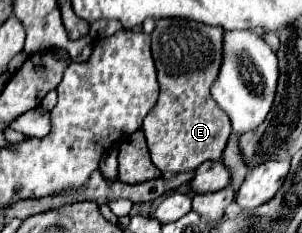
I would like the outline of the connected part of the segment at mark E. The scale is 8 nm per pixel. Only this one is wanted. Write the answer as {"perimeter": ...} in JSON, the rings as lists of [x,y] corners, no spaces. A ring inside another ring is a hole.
{"perimeter":[[[160,19],[156,21],[156,29],[152,33],[152,57],[154,57],[154,63],[156,63],[156,69],[158,69],[158,83],[160,83],[160,97],[158,97],[158,103],[156,107],[146,115],[144,119],[144,137],[146,137],[146,143],[148,143],[148,149],[150,149],[150,155],[152,155],[152,163],[166,175],[166,177],[172,177],[176,173],[182,173],[182,171],[194,171],[200,163],[204,161],[218,161],[228,145],[228,137],[230,137],[230,131],[232,131],[232,125],[230,125],[230,119],[224,111],[220,111],[220,107],[216,105],[216,101],[212,99],[210,95],[210,85],[218,79],[218,69],[222,67],[222,29],[220,27],[210,27],[210,25],[202,25],[202,23],[196,23],[196,21],[188,21],[188,19]]]}

